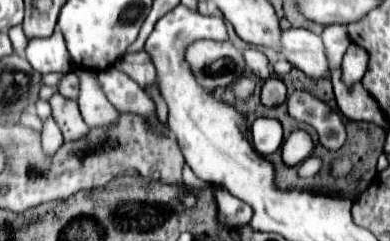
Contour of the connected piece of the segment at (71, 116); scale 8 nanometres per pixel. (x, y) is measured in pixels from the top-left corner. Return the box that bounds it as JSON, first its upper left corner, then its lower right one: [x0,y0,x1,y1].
[50,94,90,142]

